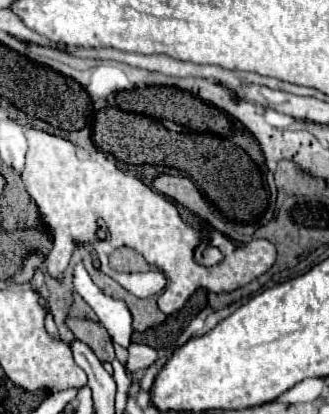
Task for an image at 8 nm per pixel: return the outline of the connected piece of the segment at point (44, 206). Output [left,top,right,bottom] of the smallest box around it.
[21,128,275,314]

